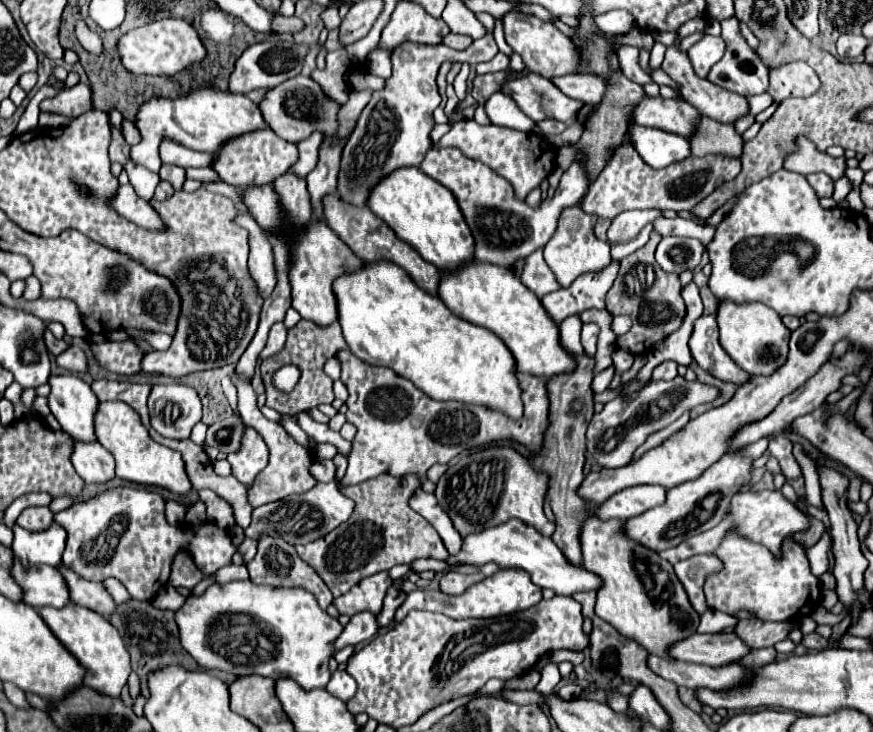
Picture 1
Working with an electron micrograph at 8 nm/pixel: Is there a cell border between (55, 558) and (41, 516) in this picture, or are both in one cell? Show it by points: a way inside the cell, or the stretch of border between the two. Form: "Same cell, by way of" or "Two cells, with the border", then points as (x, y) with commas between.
Two cells, with the border (16, 524), (26, 529), (26, 531), (40, 532), (49, 529), (52, 526), (53, 522)

